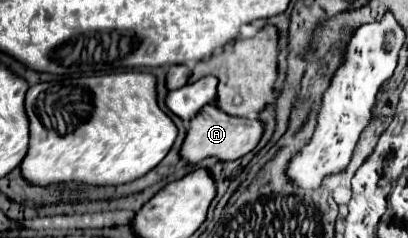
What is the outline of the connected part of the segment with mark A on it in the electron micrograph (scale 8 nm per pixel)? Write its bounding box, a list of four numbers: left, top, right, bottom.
[179,106,263,164]

